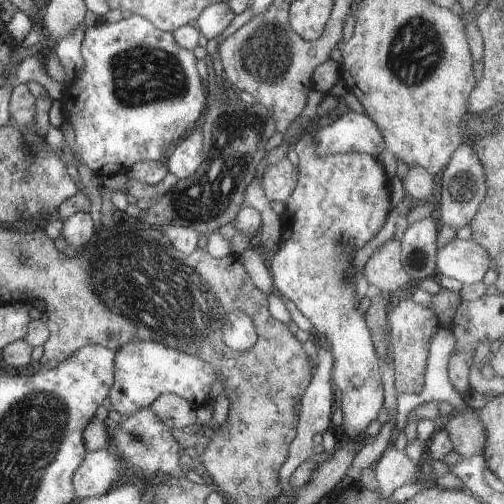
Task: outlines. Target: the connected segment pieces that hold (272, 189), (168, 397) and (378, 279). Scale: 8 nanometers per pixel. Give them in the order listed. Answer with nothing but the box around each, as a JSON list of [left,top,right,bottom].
[[263,157,297,202],[150,394,196,428],[362,239,411,297]]

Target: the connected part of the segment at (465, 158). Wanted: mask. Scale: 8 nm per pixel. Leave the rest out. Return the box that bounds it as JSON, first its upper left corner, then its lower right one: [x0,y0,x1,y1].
[440,142,487,230]

